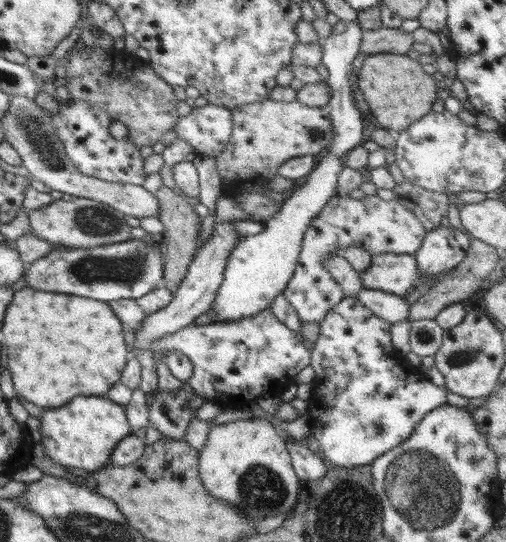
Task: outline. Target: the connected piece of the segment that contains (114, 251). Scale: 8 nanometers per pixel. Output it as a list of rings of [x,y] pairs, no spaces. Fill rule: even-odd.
[[[130,239],[94,248],[59,248],[54,247],[46,256],[26,265],[26,284],[36,290],[49,293],[72,294],[93,298],[99,302],[110,303],[125,298],[142,298],[156,287],[163,286],[164,259],[158,244],[151,241]]]

